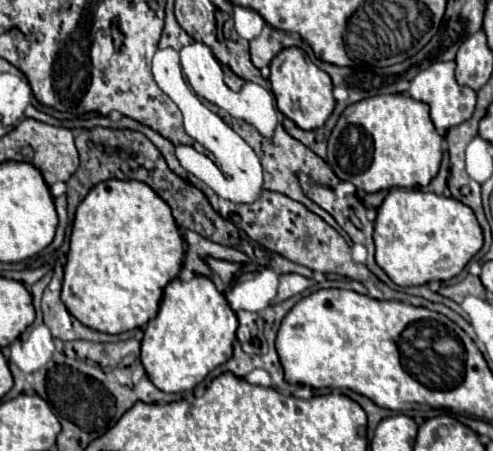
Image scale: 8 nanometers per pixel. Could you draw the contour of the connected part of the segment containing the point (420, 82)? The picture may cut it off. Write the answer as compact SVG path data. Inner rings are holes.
M454 62L430 64L426 70L416 74L416 78L410 82L410 90L408 90L414 100L426 102L430 106L430 116L432 116L432 122L438 132L446 132L448 128L466 122L472 116L474 104L476 104L476 92L470 86L460 86L456 82L454 66L456 66Z

